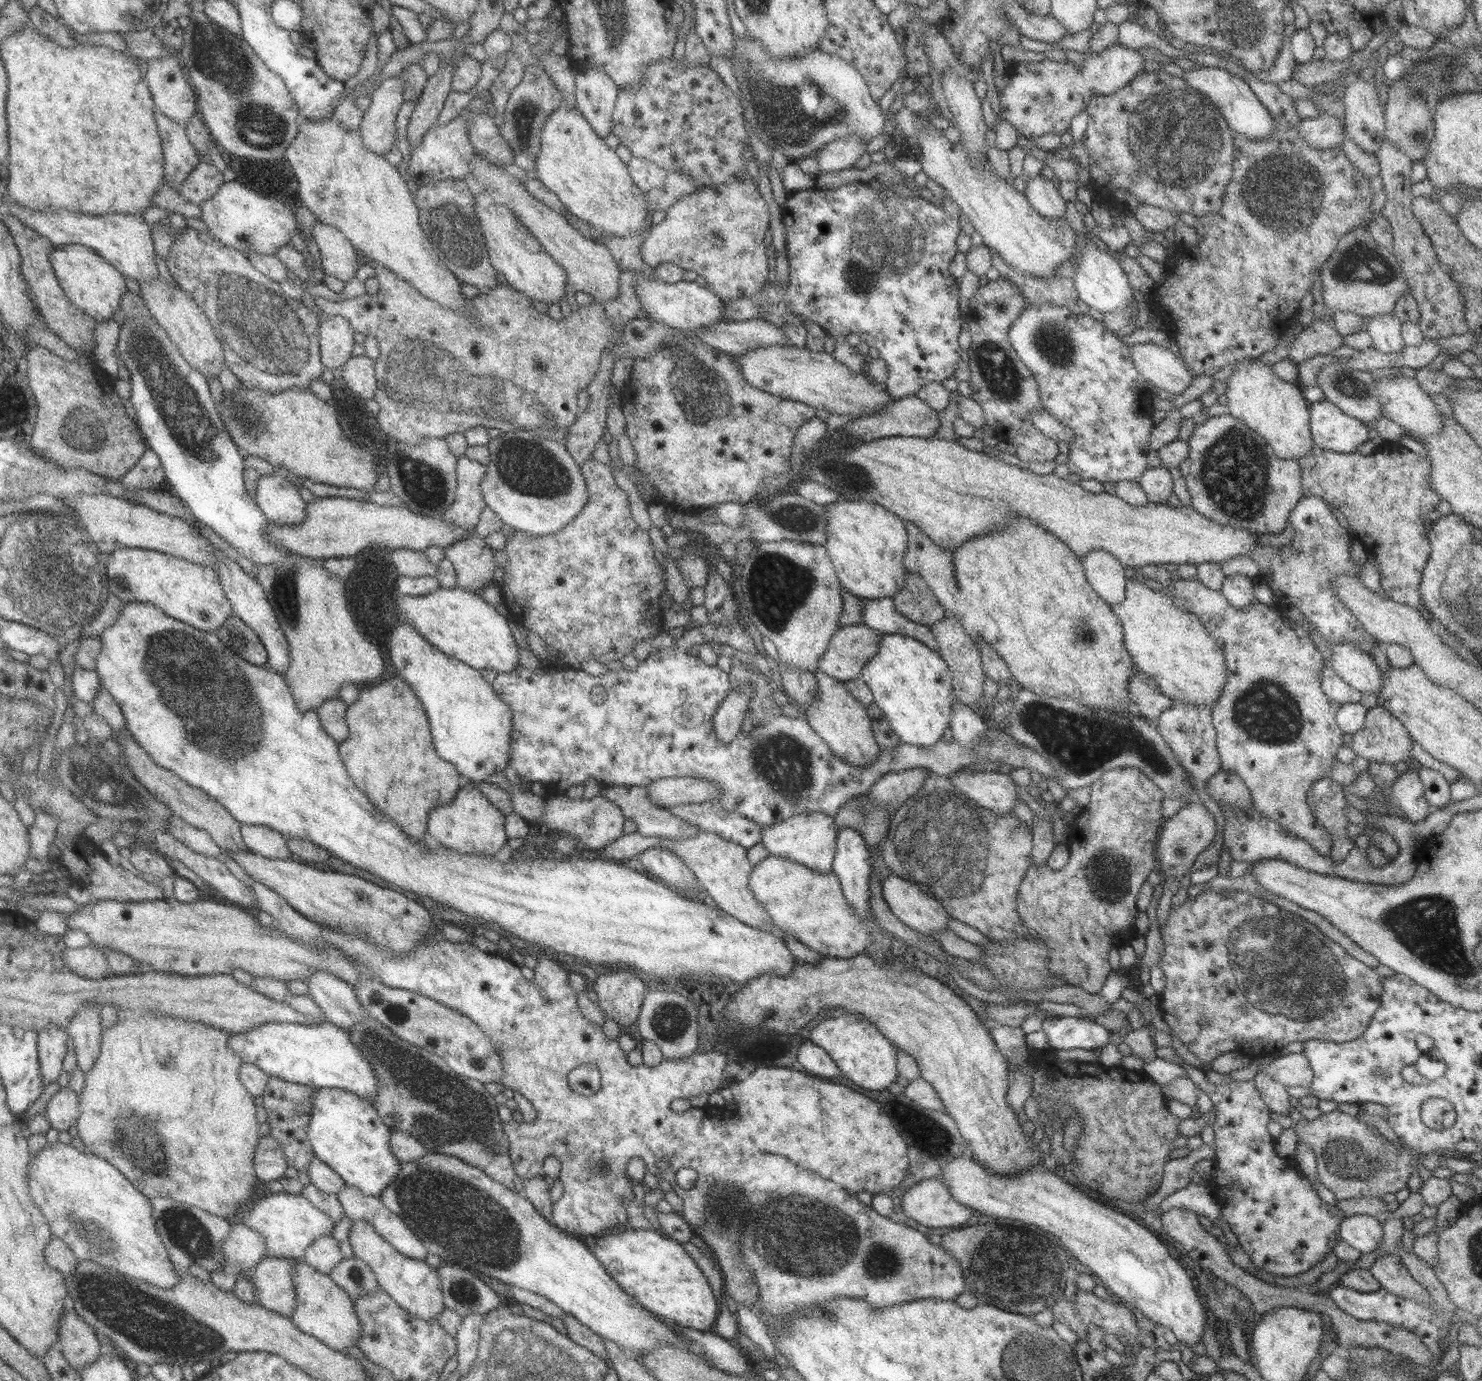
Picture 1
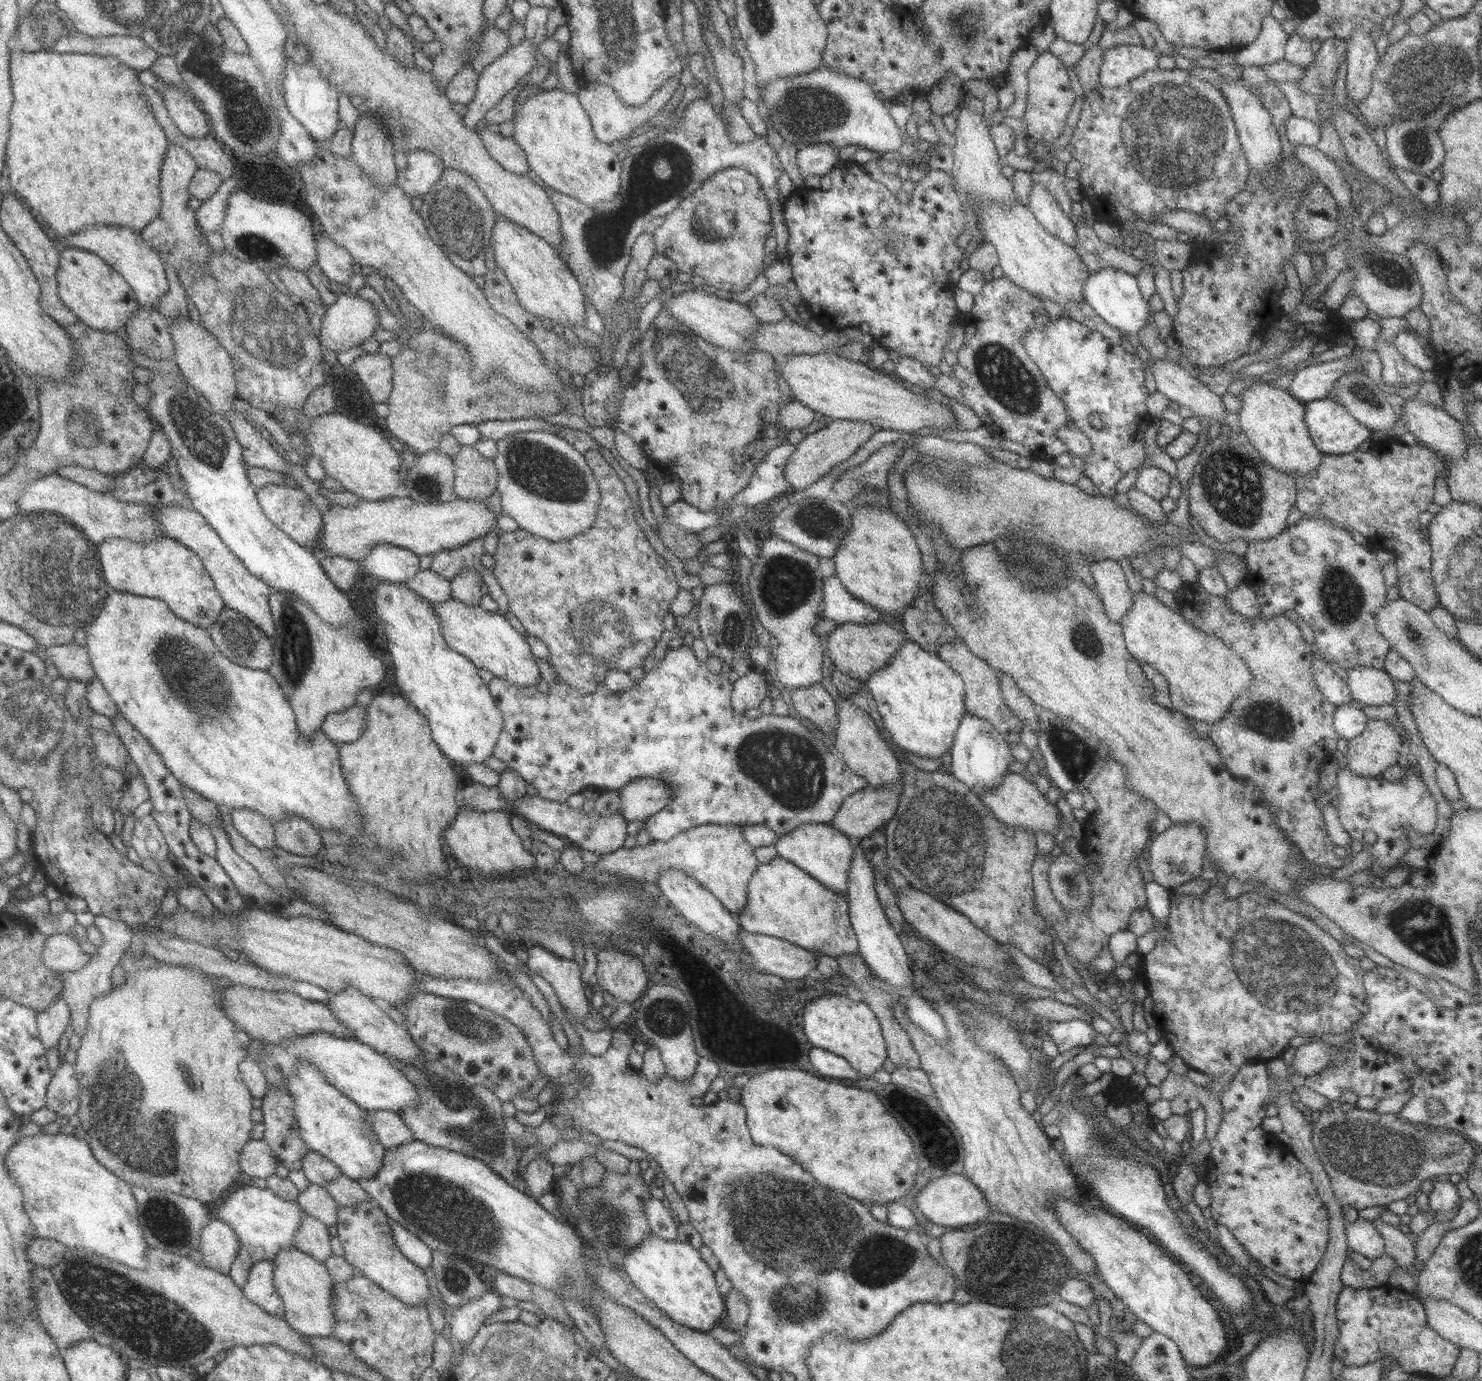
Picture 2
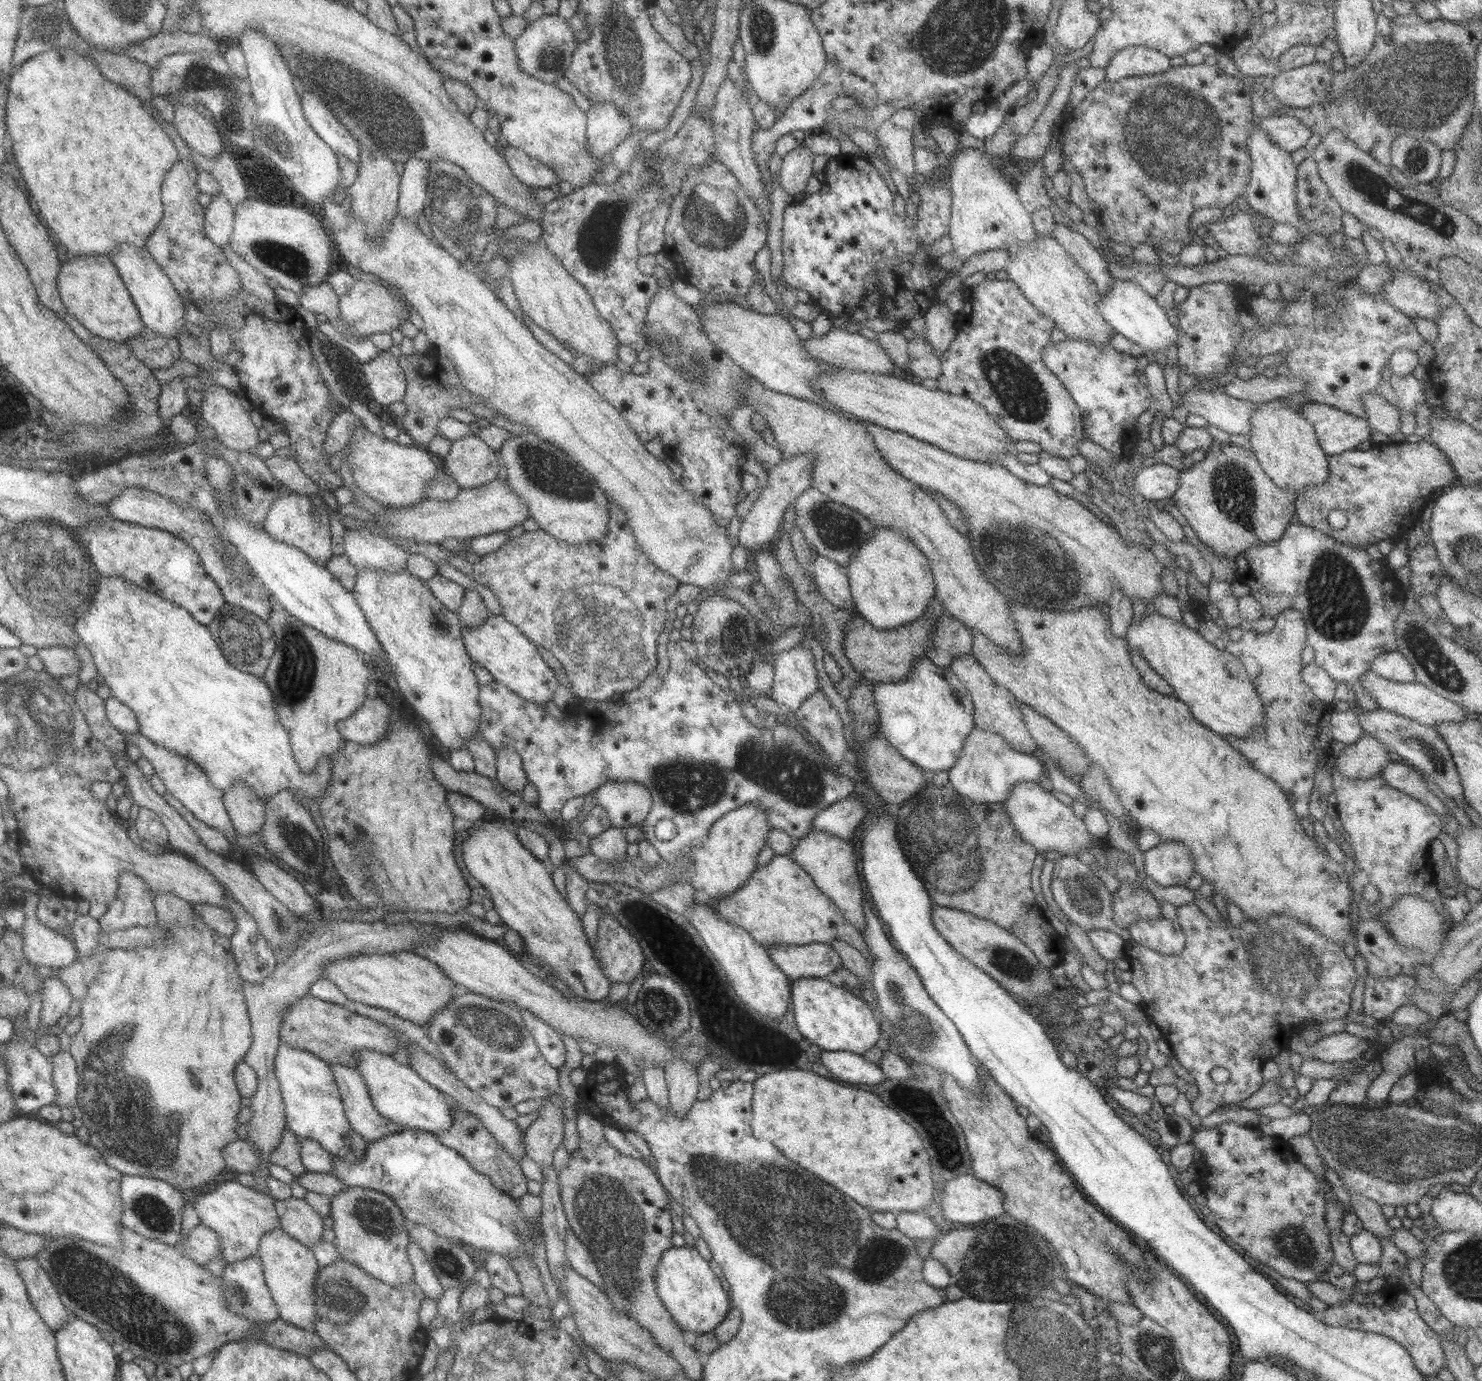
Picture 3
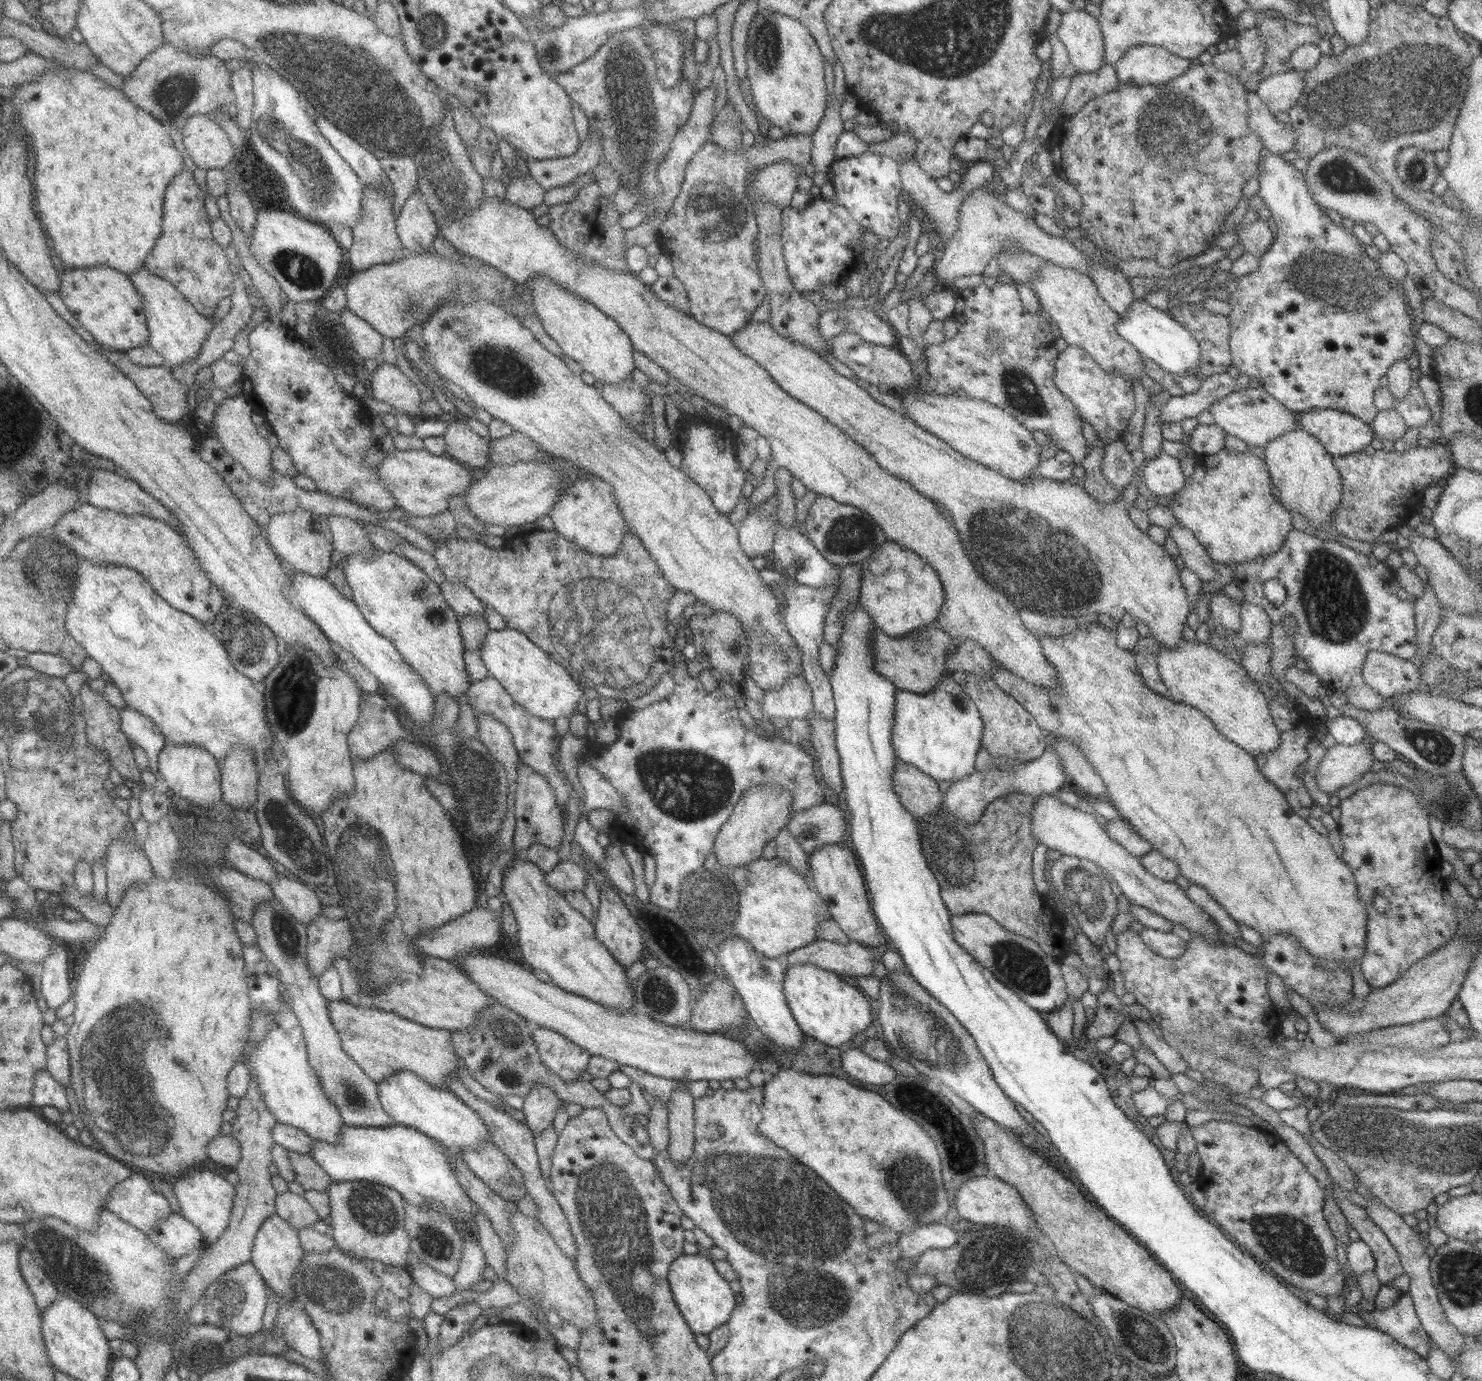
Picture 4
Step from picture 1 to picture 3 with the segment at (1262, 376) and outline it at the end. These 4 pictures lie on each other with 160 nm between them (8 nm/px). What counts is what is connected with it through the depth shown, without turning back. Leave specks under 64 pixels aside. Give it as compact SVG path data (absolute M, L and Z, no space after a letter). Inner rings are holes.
M1282 399L1261 403L1252 413L1250 424L1251 449L1254 451L1257 461L1261 464L1264 472L1274 481L1274 484L1277 484L1280 488L1291 488L1298 494L1303 493L1308 487L1317 487L1319 484L1326 482L1329 475L1327 461L1329 455L1319 445L1312 423L1304 418L1298 408L1289 407L1287 402Z

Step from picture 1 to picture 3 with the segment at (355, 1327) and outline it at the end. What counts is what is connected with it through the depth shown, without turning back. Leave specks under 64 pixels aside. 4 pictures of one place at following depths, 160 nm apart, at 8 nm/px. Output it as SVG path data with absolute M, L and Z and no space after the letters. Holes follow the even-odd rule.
M280 1228L262 1236L257 1258L262 1260L265 1282L278 1307L279 1318L298 1328L314 1331L315 1318L317 1318L314 1281L321 1267L312 1250Z

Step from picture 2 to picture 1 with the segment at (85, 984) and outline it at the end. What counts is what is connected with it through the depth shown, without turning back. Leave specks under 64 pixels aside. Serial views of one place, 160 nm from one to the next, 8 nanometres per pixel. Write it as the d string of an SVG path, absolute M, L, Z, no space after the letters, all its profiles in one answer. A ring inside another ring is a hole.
M92 1003L82 1009L69 1026L76 1046L78 1066L82 1068L86 1076L102 1056L105 1037L102 1010L104 1010L104 1005Z

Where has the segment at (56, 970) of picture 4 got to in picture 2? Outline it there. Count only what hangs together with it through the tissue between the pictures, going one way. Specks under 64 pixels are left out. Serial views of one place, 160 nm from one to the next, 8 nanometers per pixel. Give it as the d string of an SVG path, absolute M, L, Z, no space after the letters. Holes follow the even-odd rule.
M65 997L39 1014L41 1039L49 1051L50 1048L60 1046L70 1024L73 1024L73 1010Z

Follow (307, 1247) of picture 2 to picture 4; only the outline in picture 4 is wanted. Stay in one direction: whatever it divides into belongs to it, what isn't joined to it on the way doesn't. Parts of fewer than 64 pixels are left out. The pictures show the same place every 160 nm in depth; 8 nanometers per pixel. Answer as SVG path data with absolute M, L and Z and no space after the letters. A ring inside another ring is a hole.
M291 1191L279 1195L275 1199L275 1214L286 1220L286 1223L294 1229L314 1227L321 1220L314 1208L305 1200Z

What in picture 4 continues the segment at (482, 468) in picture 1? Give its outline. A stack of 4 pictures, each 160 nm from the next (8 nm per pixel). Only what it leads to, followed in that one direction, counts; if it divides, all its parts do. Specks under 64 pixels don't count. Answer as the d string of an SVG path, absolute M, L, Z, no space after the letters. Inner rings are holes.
M454 418L448 424L443 437L447 444L446 455L474 470L484 468L488 464L490 442L472 431L461 418Z

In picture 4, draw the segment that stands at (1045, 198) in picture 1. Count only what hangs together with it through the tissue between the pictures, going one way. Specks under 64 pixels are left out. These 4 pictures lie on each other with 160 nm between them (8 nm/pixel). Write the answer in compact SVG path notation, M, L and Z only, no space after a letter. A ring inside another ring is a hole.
M1090 259L1090 272L1094 285L1102 299L1120 316L1128 312L1136 297L1132 293L1132 286L1121 271L1116 272L1108 266L1102 266L1098 260Z

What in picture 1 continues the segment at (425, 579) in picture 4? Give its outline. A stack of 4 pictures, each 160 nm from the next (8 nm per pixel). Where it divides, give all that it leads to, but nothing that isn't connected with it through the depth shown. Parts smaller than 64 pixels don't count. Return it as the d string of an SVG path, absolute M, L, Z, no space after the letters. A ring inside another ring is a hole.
M396 618L392 620L394 634L390 642L390 658L397 674L400 675L422 701L423 707L434 734L434 746L438 756L450 762L459 774L463 782L475 785L476 783L488 783L491 774L504 772L509 767L510 737L512 737L512 714L510 706L506 704L493 689L493 683L488 682L481 671L472 668L469 664L448 656L430 644L410 622Z

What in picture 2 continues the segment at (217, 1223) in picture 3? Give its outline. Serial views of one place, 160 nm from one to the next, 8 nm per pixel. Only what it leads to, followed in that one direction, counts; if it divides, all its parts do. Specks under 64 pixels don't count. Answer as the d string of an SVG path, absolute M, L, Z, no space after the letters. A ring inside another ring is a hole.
M256 1185L239 1187L217 1207L219 1210L215 1211L215 1216L234 1230L240 1242L238 1256L232 1263L229 1276L243 1290L256 1263L272 1261L280 1249L294 1246L294 1237L298 1233L302 1217L306 1214L296 1201L284 1200L270 1189L264 1190Z

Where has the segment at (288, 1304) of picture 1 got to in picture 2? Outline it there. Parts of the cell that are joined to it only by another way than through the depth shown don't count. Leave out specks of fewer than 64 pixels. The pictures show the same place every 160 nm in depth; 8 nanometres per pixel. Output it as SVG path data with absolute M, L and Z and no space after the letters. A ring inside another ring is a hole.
M261 1261L254 1265L249 1280L244 1285L244 1293L254 1304L272 1316L285 1316L283 1298L274 1287L274 1264Z

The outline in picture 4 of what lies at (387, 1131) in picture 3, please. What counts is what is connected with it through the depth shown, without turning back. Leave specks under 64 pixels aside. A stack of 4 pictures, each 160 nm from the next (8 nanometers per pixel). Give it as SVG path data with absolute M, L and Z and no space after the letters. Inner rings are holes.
M278 899L260 903L255 908L250 923L256 931L257 945L278 969L282 986L290 993L291 1008L303 1028L311 1067L319 1076L323 1091L328 1100L335 1104L344 1124L374 1128L393 1124L391 1116L381 1105L377 1082L373 1081L342 1048L340 1035L336 1032L327 1009L330 1002L322 997L319 979L311 974L307 966L306 924L298 922L290 915Z

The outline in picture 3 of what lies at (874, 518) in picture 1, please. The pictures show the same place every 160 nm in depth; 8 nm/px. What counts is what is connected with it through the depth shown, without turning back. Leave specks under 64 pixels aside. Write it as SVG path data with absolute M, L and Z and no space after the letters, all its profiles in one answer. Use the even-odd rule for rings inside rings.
M878 527L850 557L848 580L858 614L871 625L893 629L915 621L935 595L936 585L927 556L902 531Z

